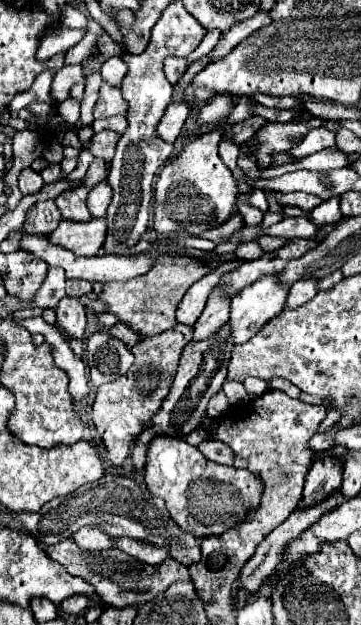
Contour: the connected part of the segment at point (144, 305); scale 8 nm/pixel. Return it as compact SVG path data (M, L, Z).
M155 247L145 251L145 255L149 259L153 259L153 267L145 275L139 275L129 281L103 283L103 291L97 297L99 301L103 301L107 305L107 313L115 315L119 323L131 327L139 335L139 341L145 341L149 337L155 337L155 335L175 327L177 325L175 309L177 309L179 301L183 299L183 295L187 293L187 289L195 281L199 281L201 277L205 277L213 271L211 263L205 263L201 259L187 257L187 255L181 255L181 257L169 255Z

